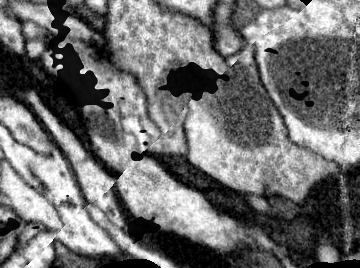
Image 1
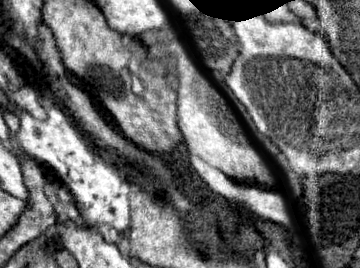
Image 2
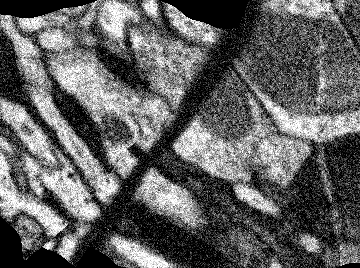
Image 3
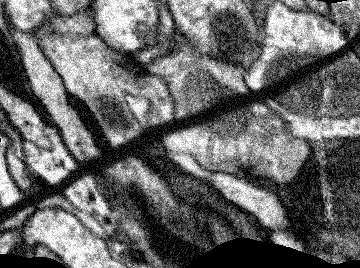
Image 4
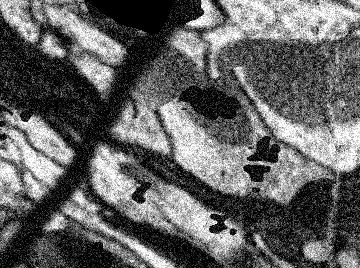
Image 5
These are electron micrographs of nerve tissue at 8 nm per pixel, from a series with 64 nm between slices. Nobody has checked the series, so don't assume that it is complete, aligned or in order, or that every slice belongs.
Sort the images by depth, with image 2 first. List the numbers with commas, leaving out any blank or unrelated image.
2, 4, 3, 1, 5

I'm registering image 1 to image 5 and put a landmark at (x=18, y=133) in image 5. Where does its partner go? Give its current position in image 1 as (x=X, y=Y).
(x=4, y=125)

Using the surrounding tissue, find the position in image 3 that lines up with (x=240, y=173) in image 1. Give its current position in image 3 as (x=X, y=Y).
(x=229, y=166)

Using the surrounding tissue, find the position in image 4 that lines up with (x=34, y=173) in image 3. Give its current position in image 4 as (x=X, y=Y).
(x=30, y=159)

